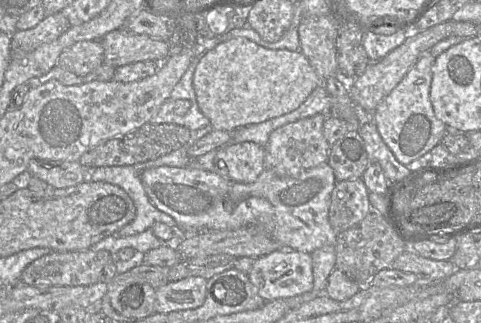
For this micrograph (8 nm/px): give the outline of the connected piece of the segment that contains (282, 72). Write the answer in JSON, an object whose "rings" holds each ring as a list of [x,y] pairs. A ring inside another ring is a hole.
{"rings":[[[245,37],[232,38],[207,50],[198,59],[193,76],[193,88],[199,109],[209,119],[212,129],[228,132],[295,110],[319,85],[318,75],[301,51],[267,49]]]}

